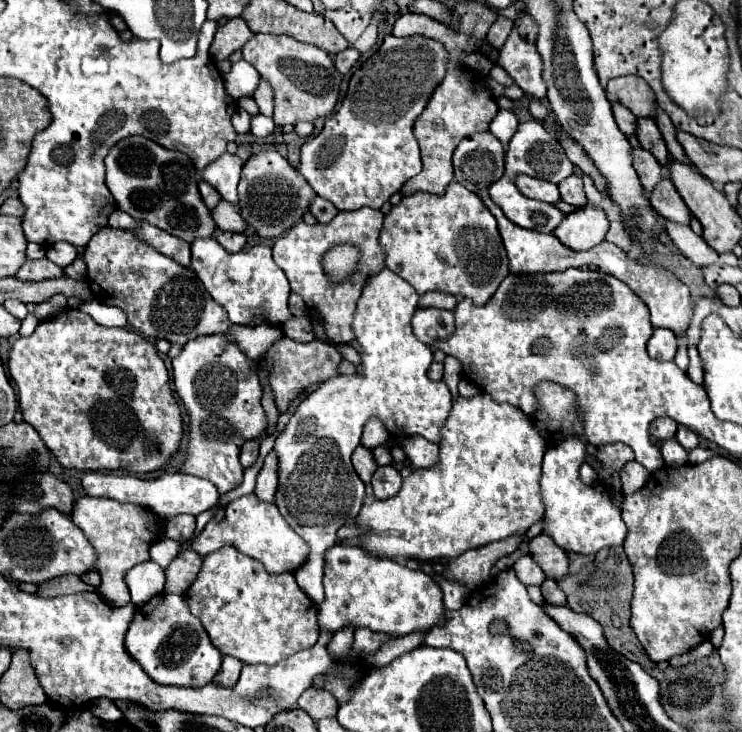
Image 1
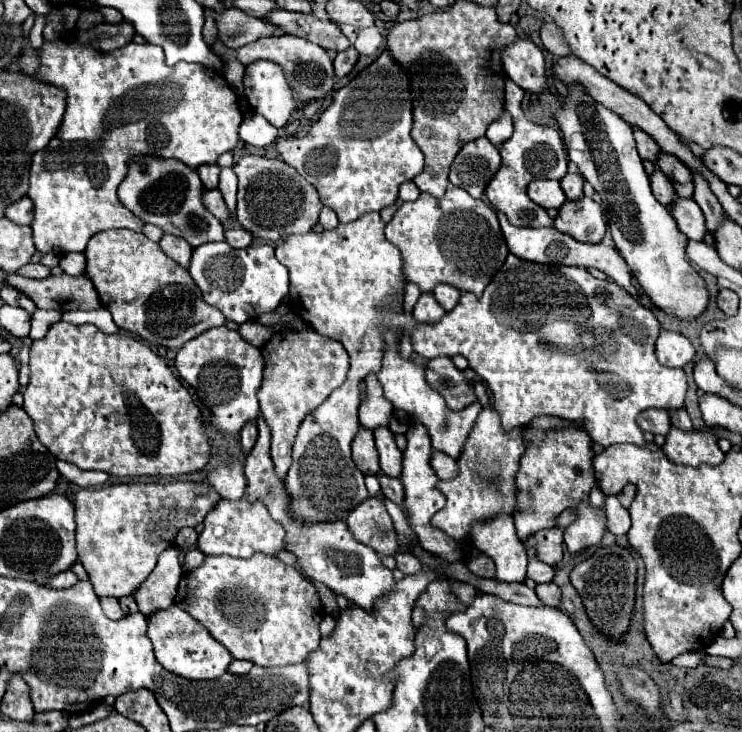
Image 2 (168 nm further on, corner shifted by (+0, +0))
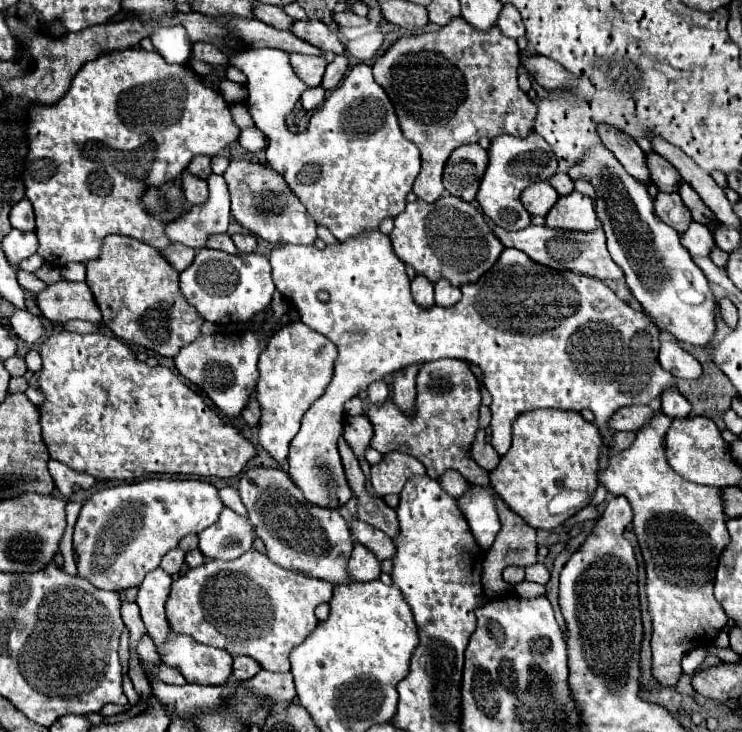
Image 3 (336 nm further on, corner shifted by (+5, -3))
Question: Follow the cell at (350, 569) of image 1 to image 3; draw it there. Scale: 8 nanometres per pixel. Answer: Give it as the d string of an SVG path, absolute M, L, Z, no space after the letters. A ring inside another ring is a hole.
M249 468L239 480L239 494L247 508L249 522L255 526L257 536L265 542L267 556L275 564L291 572L327 580L333 586L353 584L347 572L353 538L347 522L337 510L325 510L307 504L303 494L297 492L295 484L291 484L291 478L281 468Z

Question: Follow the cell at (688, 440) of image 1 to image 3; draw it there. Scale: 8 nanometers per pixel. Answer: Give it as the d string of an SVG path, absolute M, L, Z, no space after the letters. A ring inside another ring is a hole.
M669 388L661 396L661 408L663 408L663 414L667 414L669 418L683 420L683 418L687 418L691 404L677 392L677 388Z

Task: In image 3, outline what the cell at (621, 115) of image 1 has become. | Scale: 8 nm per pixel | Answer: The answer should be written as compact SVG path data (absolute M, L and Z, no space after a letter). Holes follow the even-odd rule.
M651 152L651 154L645 154L645 162L647 162L653 184L659 190L663 190L663 192L677 192L679 190L679 184L683 182L683 178L665 158L661 158L657 152Z

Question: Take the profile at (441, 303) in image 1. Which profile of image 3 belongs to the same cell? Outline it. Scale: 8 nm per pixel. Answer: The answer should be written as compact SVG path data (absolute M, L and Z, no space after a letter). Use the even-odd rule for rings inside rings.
M439 280L435 284L435 304L437 306L453 306L461 300L461 290L459 288L453 288L451 284L447 284L447 280Z

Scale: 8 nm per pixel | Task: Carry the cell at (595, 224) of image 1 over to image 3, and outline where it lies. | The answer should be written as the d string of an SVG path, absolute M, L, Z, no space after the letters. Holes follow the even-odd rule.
M577 190L567 196L561 196L547 214L547 226L561 230L593 232L597 228L593 200L589 196L579 194Z

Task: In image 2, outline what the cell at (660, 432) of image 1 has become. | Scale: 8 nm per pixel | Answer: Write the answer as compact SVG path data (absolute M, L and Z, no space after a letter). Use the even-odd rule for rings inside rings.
M646 409L644 413L640 413L638 425L642 431L650 431L654 435L666 435L672 427L668 411L660 411L660 409Z

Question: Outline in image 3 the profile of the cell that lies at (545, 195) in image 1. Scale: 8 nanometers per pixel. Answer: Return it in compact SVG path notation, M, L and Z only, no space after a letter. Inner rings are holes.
M535 182L535 184L527 186L521 194L523 206L533 216L545 216L555 206L557 200L559 200L559 194L549 182Z

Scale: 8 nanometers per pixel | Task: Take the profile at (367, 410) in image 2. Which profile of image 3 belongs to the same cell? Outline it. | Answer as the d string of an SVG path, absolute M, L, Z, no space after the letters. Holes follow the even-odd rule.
M383 380L379 382L373 382L369 388L367 388L367 406L379 406L383 402L387 402L387 396L389 396L389 390L387 390L387 384Z

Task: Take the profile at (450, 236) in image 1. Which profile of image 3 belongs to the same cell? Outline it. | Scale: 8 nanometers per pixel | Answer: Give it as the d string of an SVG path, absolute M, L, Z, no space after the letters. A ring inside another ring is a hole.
M451 194L441 196L433 204L423 200L407 204L395 218L395 228L389 238L399 260L413 266L417 274L425 276L433 284L445 278L455 288L477 282L503 252L503 244L497 240L483 214L471 202Z

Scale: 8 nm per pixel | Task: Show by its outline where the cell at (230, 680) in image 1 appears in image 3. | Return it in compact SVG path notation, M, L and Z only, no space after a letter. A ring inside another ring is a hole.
M239 656L233 662L233 678L235 680L247 680L253 678L259 672L259 664L255 664L255 660L251 660L249 656Z

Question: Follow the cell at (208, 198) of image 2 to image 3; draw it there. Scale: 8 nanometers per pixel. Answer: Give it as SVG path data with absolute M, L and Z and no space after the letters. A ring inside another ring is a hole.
M187 170L181 174L181 188L185 194L185 200L191 206L199 206L205 204L205 200L209 198L209 188L205 180L199 180L197 176L191 176Z

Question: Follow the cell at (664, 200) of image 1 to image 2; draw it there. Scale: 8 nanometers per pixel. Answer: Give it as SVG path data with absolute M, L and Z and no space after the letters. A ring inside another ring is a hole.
M678 197L674 207L670 209L672 217L678 223L678 229L692 241L702 241L706 235L706 225L704 225L704 213L692 199L682 199Z

